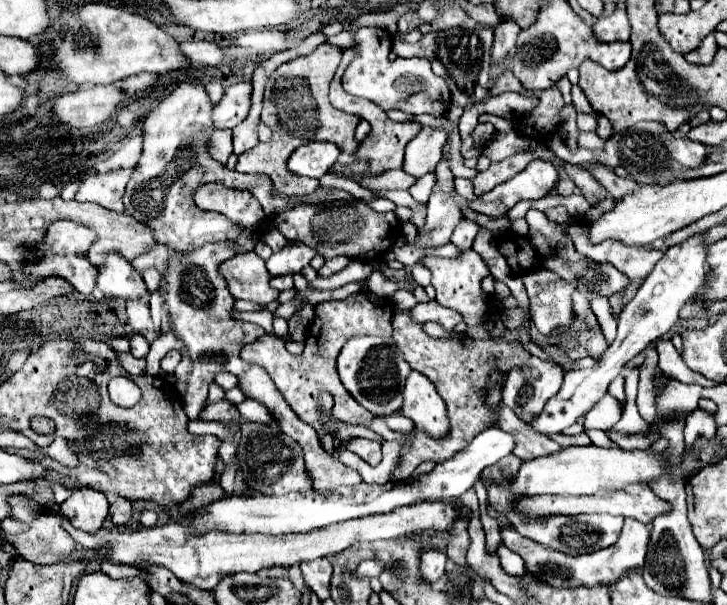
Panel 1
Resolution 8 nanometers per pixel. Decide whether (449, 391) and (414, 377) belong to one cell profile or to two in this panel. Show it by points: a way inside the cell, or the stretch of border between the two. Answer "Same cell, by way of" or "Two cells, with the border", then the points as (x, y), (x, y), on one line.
Two cells, with the border (412, 369), (425, 374), (435, 384), (439, 396), (441, 396), (446, 404), (446, 413), (450, 424), (448, 431)

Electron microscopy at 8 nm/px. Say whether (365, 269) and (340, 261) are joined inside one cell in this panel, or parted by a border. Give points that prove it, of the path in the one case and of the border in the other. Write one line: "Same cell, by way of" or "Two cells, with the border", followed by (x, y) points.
Two cells, with the border (318, 275), (327, 277), (331, 276), (331, 274), (340, 272), (349, 265), (349, 262), (351, 262), (352, 259)

